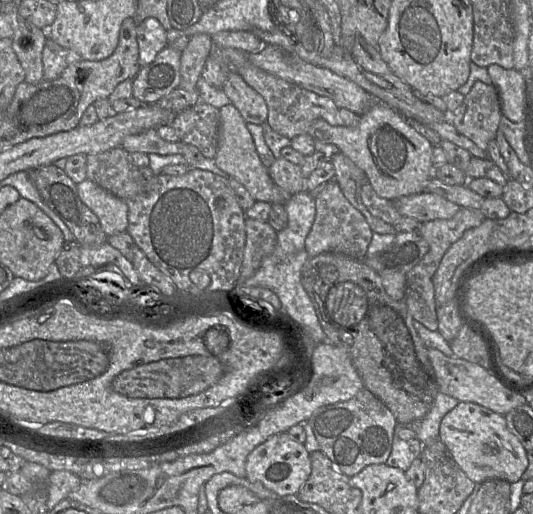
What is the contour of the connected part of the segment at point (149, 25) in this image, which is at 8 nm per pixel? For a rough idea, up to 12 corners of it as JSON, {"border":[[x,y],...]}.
{"border":[[156,18],[137,25],[139,63],[154,61],[168,46]]}

